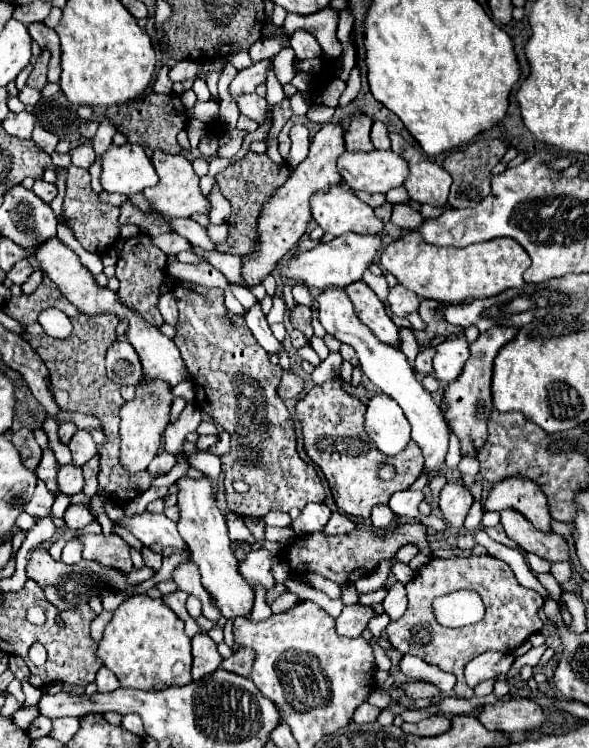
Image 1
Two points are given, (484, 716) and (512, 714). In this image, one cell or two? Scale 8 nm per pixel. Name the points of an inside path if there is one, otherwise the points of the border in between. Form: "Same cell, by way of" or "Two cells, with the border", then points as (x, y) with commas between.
Same cell, by way of (498, 711)

